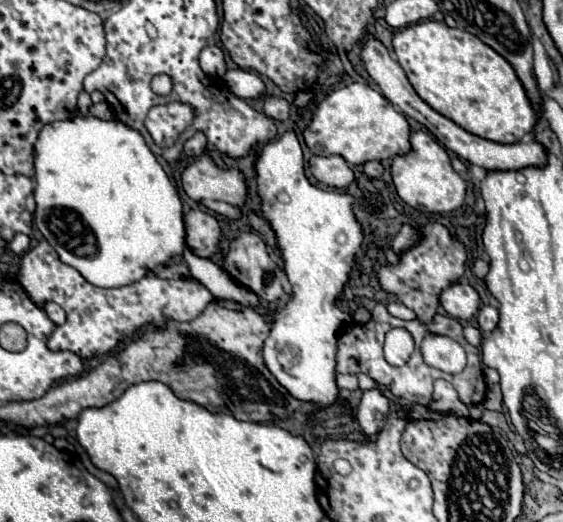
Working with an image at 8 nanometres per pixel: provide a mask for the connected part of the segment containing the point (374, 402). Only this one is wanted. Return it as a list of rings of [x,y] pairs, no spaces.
[[[371,388],[371,390],[363,392],[355,416],[357,416],[363,432],[367,434],[367,438],[377,436],[379,424],[383,422],[387,410],[389,410],[389,400],[379,388]]]

